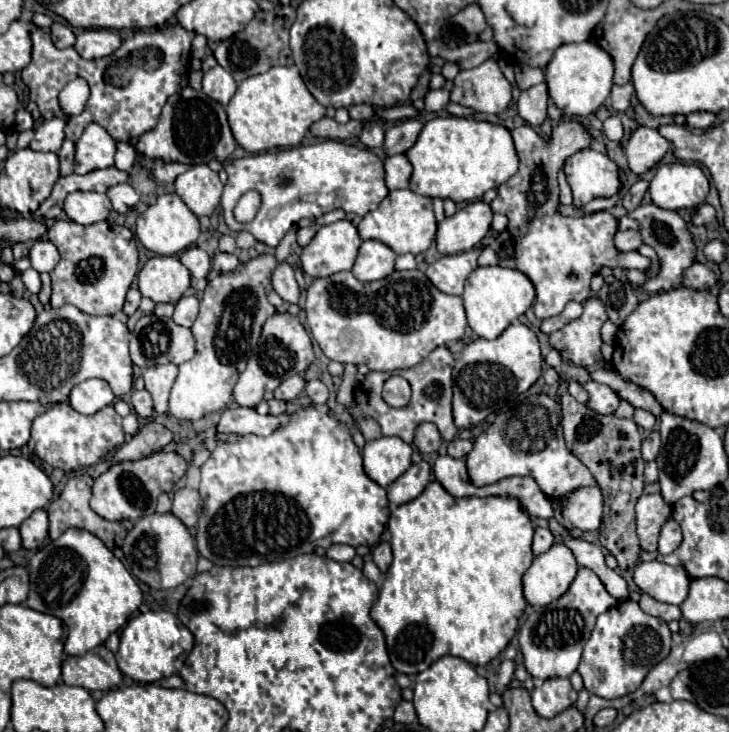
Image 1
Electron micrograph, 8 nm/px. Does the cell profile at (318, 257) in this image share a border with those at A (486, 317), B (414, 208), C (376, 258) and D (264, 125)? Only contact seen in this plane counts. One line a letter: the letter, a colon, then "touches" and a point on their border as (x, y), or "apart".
A: apart
B: touches (359, 234)
C: touches (356, 255)
D: apart

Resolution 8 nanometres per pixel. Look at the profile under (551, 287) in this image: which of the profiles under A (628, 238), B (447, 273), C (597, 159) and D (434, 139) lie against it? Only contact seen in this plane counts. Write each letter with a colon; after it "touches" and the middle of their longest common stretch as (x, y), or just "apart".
A: touches (617, 248)
B: touches (477, 257)
C: touches (571, 155)
D: touches (518, 159)

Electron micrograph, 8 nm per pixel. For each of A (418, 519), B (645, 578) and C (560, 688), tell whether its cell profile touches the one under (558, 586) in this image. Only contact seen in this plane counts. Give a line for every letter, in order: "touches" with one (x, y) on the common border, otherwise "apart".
A: touches (522, 581)
B: apart
C: apart

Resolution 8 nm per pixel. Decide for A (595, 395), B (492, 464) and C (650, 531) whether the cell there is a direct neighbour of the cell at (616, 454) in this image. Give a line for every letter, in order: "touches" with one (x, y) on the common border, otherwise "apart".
A: touches (596, 411)
B: touches (567, 446)
C: touches (636, 521)

